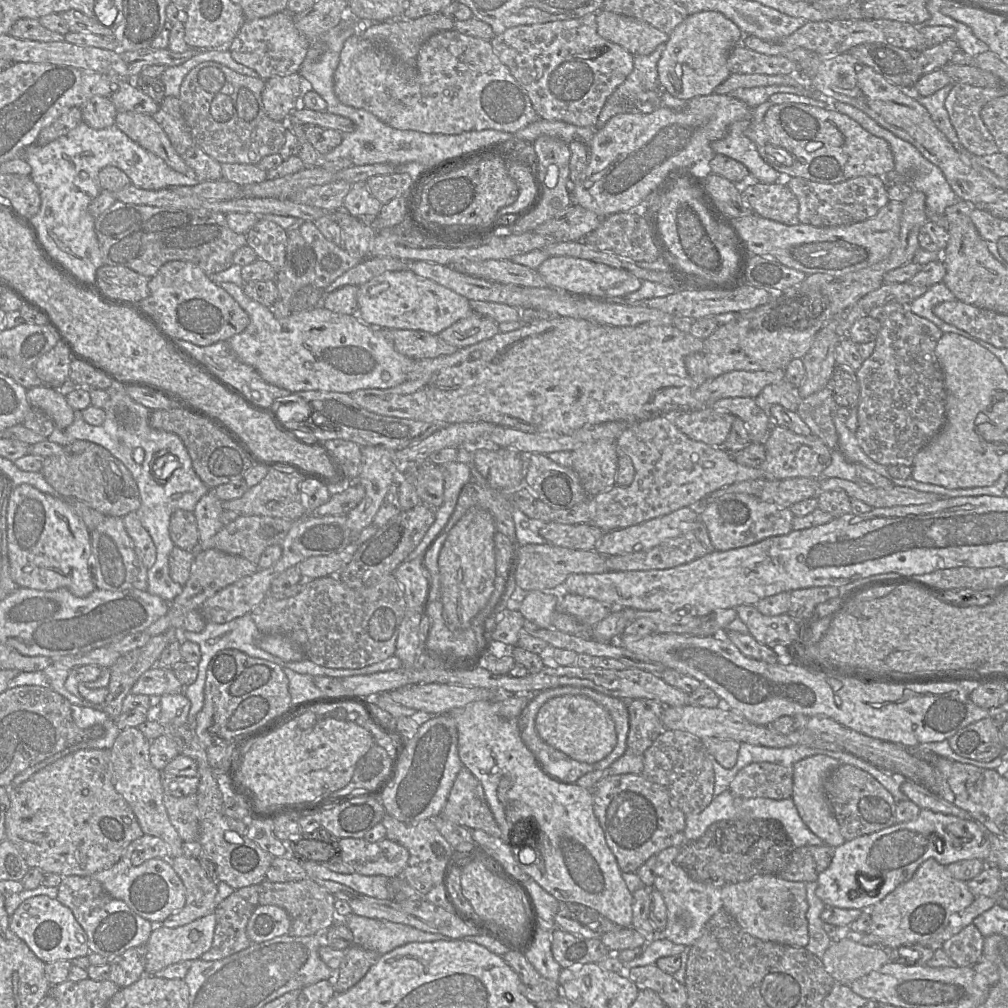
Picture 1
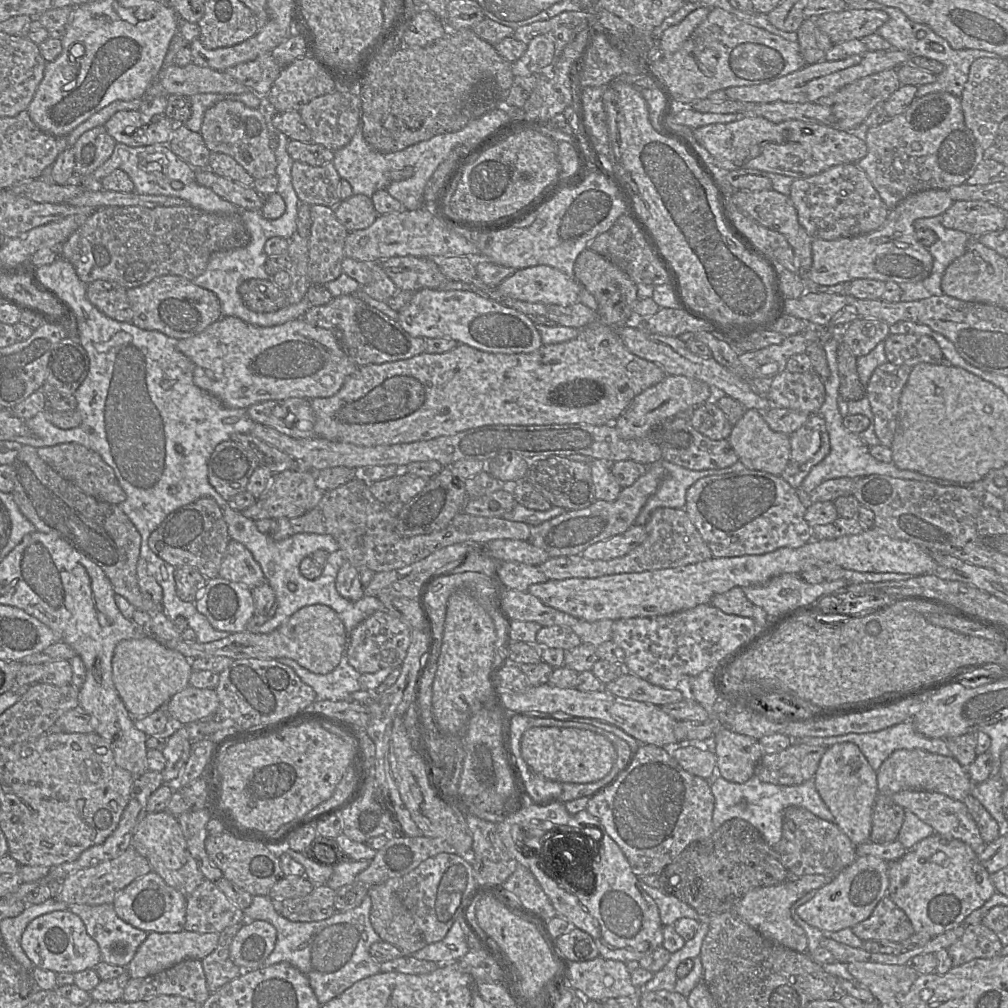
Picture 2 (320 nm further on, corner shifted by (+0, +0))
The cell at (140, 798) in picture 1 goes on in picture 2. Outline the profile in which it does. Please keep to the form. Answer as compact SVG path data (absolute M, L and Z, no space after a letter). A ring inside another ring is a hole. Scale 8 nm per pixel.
M167 811L147 813L133 834L131 846L148 860L152 871L185 897L190 895L205 879L196 860L188 850L178 819Z

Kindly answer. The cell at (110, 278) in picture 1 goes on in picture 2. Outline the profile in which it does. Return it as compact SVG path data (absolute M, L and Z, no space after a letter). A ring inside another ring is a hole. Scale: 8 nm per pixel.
M95 280L87 285L88 300L103 314L119 322L131 322L132 309L127 288L109 280Z

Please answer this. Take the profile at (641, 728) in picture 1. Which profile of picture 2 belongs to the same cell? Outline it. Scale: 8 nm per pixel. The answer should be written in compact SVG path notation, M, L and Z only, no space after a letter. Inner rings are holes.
M625 672L604 685L604 689L622 698L652 703L657 706L679 702L684 698L684 693L680 689L667 689L654 685L630 672Z

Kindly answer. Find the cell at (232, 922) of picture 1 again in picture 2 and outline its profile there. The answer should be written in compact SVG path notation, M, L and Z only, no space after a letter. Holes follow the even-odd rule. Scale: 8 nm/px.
M245 921L237 923L220 932L215 950L201 960L210 993L217 991L244 972L230 958L232 940L244 923Z

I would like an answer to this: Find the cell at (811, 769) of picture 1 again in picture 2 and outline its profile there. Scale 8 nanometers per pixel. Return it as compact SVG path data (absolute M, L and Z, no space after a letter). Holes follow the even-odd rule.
M837 743L827 748L814 776L816 788L834 817L834 822L854 845L870 841L872 808L878 794L877 772L857 745Z

